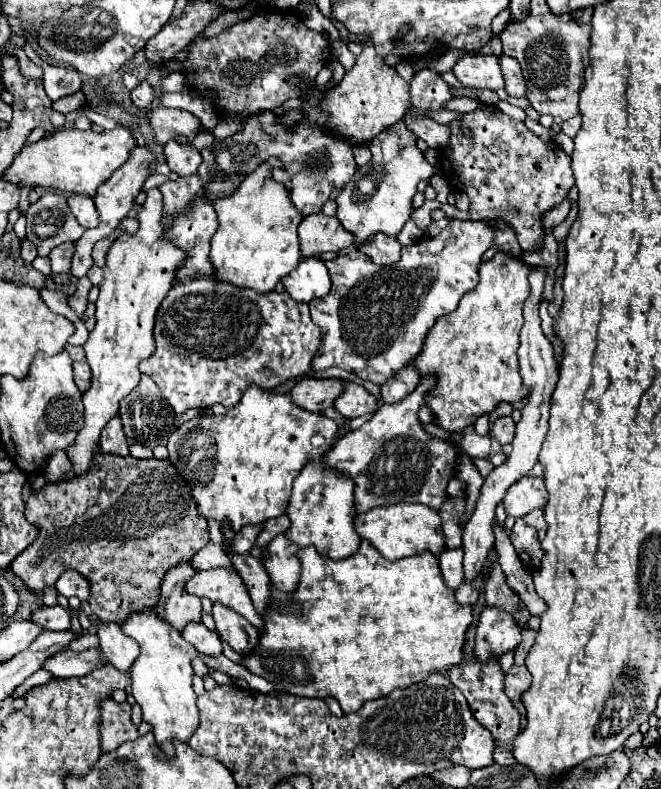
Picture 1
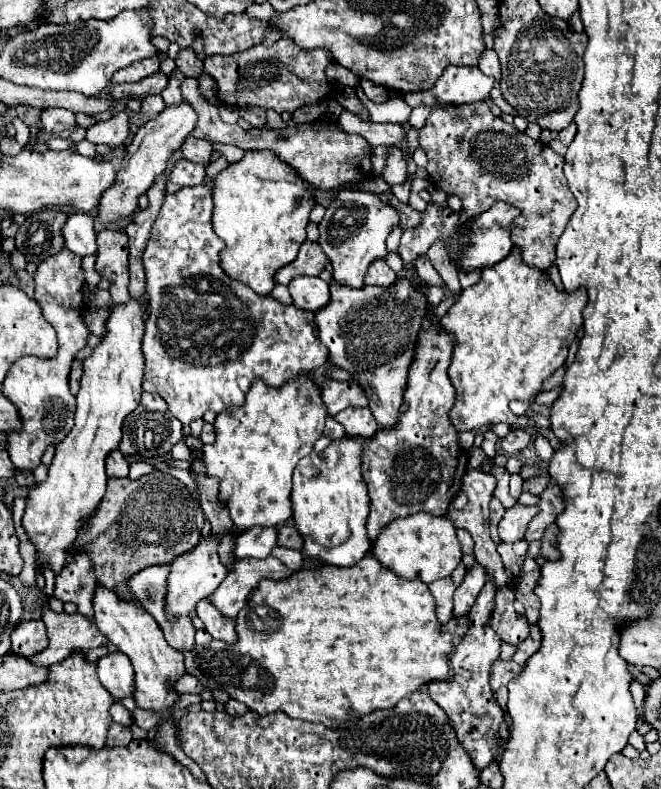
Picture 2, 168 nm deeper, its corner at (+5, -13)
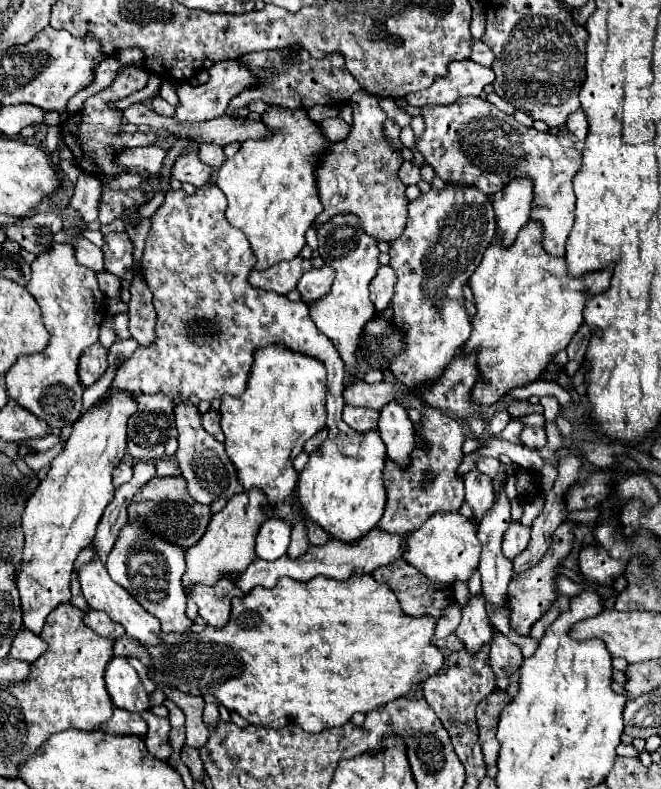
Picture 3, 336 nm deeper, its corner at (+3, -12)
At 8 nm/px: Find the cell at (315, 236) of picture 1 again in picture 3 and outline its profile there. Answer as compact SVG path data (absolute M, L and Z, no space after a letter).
M298 256L290 262L278 262L276 266L270 266L268 270L252 270L248 274L248 282L262 290L288 294L290 290L296 288L300 276L308 270L312 270L312 260Z

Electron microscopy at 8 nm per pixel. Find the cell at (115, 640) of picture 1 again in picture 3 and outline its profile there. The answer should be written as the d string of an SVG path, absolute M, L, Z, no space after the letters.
M114 656L106 666L106 690L114 702L114 706L144 712L148 710L148 694L136 674L136 670L122 656Z

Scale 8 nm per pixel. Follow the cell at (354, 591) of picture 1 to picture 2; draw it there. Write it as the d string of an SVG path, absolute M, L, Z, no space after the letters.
M366 555L358 565L354 567L334 567L334 565L322 565L318 569L304 569L294 573L292 577L284 581L272 581L262 579L258 587L252 591L248 603L240 609L236 617L236 643L224 643L224 641L210 641L208 645L194 645L192 651L182 651L186 673L194 675L204 689L224 689L232 699L242 701L248 705L250 711L256 711L260 717L266 713L282 711L292 719L302 719L310 723L322 723L330 729L336 729L336 723L346 723L352 717L364 717L376 709L390 709L394 707L402 697L416 691L420 685L426 685L428 681L442 681L448 679L448 655L452 651L452 637L448 633L440 633L440 623L434 613L434 597L430 595L430 589L420 579L406 581L402 577L396 577L390 569L382 567L374 555Z

